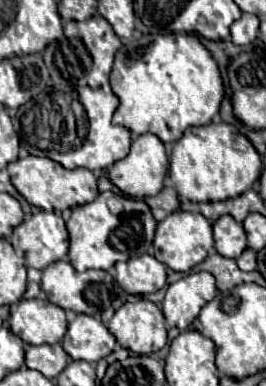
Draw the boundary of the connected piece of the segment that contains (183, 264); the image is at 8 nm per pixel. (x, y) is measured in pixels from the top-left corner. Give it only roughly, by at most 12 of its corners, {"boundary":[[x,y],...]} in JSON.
{"boundary":[[174,211],[156,227],[154,257],[190,271],[214,245],[202,213]]}

